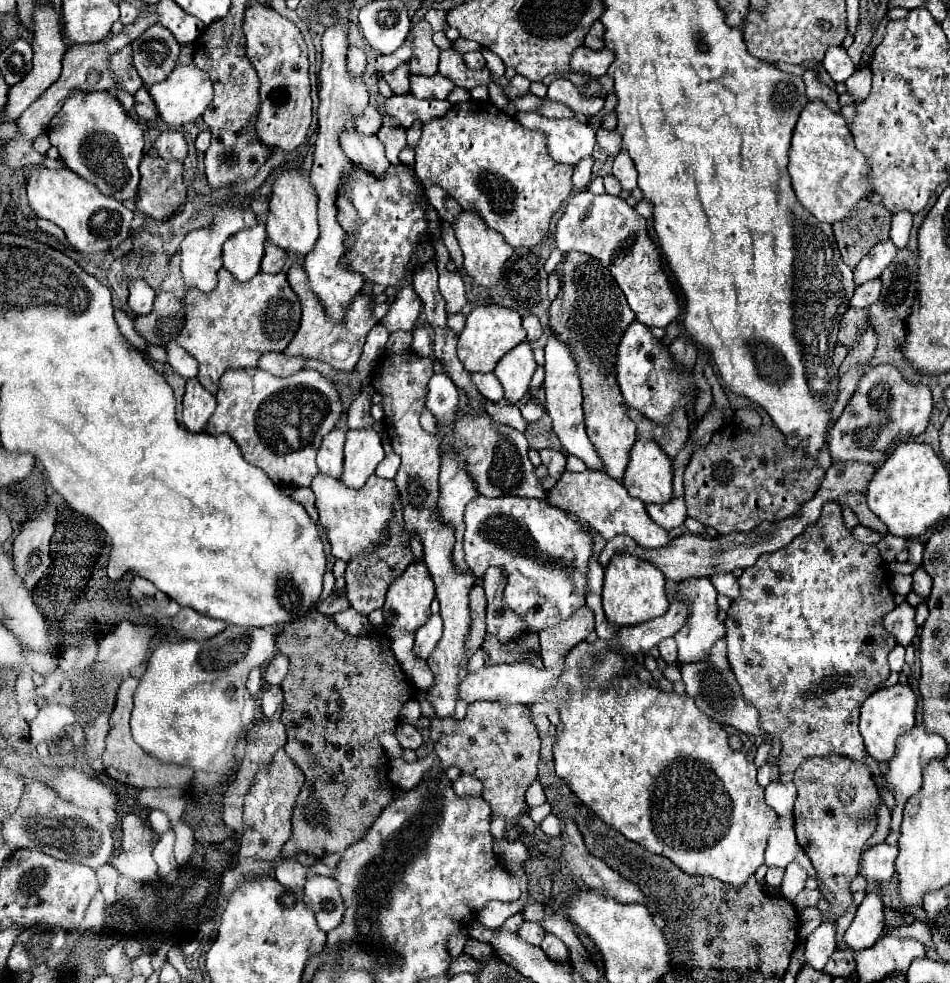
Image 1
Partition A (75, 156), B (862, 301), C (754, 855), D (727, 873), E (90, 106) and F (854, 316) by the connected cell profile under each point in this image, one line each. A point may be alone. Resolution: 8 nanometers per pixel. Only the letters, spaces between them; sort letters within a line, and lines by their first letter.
A E
B
C D
F

